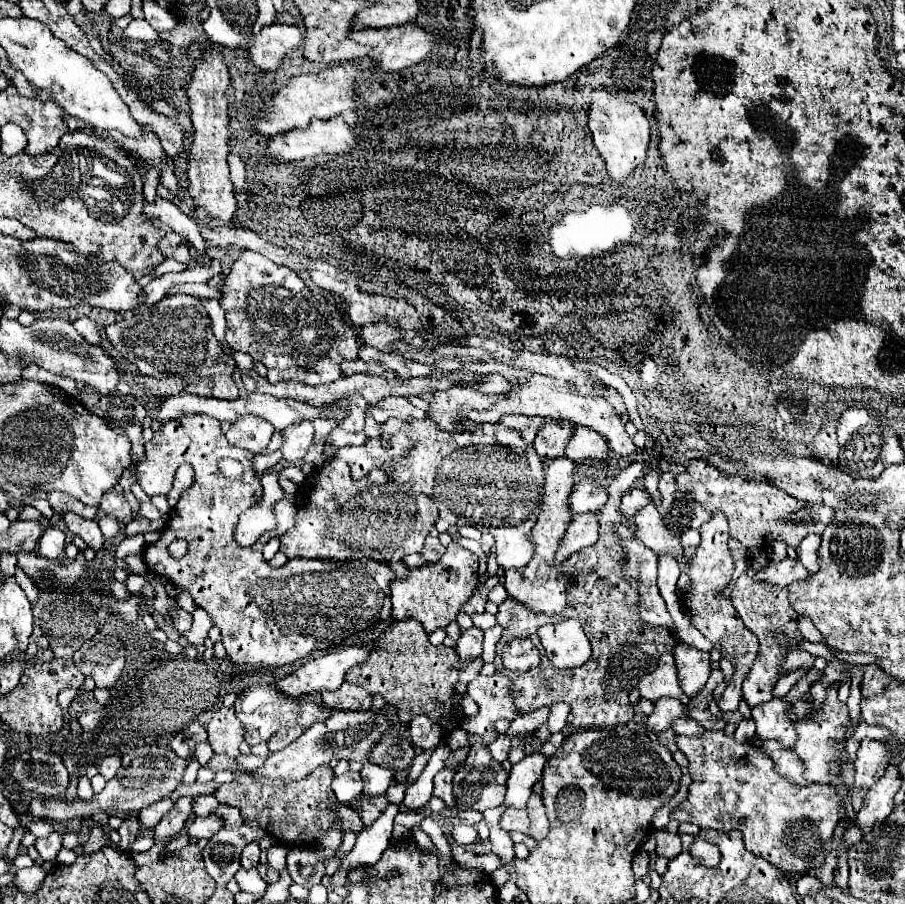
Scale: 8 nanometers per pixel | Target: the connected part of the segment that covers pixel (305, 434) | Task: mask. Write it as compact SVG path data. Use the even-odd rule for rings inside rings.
M303 421L299 425L289 425L281 433L283 433L281 453L283 453L285 461L287 463L297 463L307 453L309 445L313 443L313 423Z

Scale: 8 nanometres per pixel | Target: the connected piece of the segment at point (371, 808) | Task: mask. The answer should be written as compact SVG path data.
M361 795L357 797L359 805L357 805L357 813L361 815L365 827L371 827L377 817L387 809L389 801L387 801L387 795L379 795L379 797L369 797L369 795Z

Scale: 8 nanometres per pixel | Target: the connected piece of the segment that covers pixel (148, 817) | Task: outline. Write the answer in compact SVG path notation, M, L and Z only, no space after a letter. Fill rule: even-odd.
M170 798L162 799L146 808L143 808L139 812L139 819L147 828L154 828L163 815L167 814L172 809L173 805L174 803Z

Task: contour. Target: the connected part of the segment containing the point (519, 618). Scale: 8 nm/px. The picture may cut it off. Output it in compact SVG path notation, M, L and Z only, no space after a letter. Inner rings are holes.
M642 462L632 463L621 470L610 482L608 500L599 515L601 537L598 542L561 563L559 569L562 575L569 577L569 587L567 587L567 607L559 617L545 615L545 613L531 613L531 609L515 601L511 595L499 605L499 611L495 617L497 617L497 625L503 627L503 637L497 643L501 647L511 639L527 637L533 641L541 654L543 647L537 637L537 629L541 627L541 623L549 624L573 617L573 619L579 619L579 623L583 625L583 631L589 637L591 649L593 649L589 661L581 667L557 669L551 665L549 659L540 657L541 663L535 669L525 673L505 671L501 665L501 657L497 653L497 659L495 659L497 671L505 673L511 679L513 703L521 713L533 713L539 707L551 707L553 703L563 701L571 707L567 721L573 729L607 729L619 723L627 723L635 715L629 703L629 693L637 687L643 675L651 673L657 667L659 657L663 653L671 653L675 649L677 643L667 629L647 625L639 617L637 583L629 583L621 575L625 551L621 549L620 537L614 532L615 530L604 530L604 526L615 527L621 523L623 517L619 511L619 505L622 495L636 486L646 469L647 466Z

